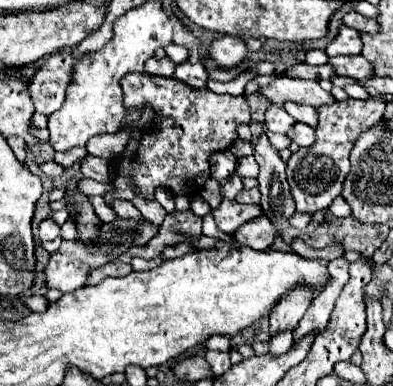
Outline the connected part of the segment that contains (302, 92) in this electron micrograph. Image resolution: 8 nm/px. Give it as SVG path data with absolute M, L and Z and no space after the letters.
M277 78L273 84L261 88L261 96L269 102L283 106L285 102L299 102L299 104L331 104L335 102L331 92L325 92L317 82L311 80L293 80L293 78Z

